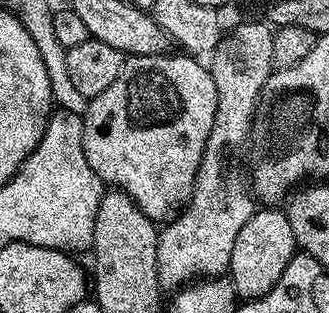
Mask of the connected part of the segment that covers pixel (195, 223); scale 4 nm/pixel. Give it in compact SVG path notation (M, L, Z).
M265 21L238 23L223 34L217 49L209 56L210 76L212 81L216 81L218 94L216 121L186 210L177 219L167 222L158 236L156 261L158 280L163 288L181 289L199 279L225 276L230 270L236 237L240 229L244 229L244 221L255 213L256 199L251 184L233 159L237 157L238 150L252 139L258 98L274 67L274 33L275 28Z

